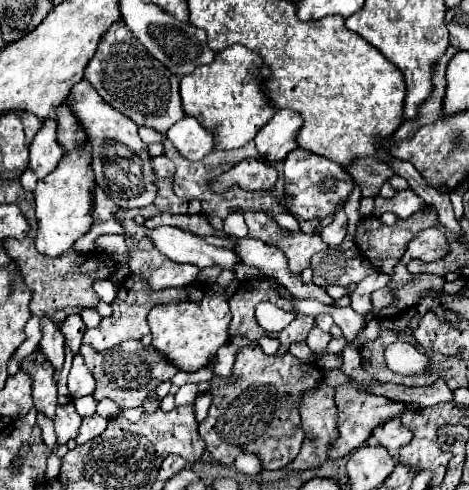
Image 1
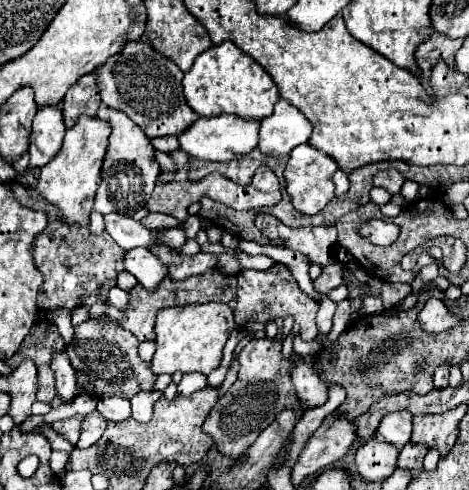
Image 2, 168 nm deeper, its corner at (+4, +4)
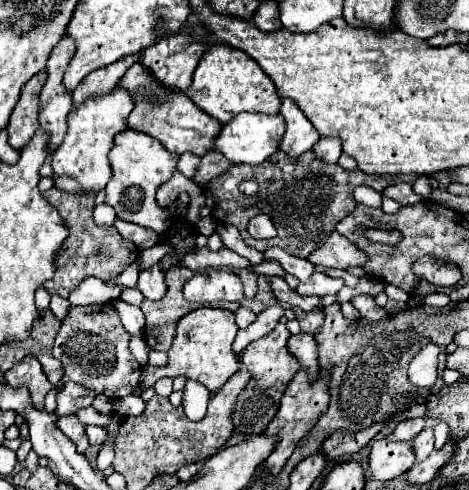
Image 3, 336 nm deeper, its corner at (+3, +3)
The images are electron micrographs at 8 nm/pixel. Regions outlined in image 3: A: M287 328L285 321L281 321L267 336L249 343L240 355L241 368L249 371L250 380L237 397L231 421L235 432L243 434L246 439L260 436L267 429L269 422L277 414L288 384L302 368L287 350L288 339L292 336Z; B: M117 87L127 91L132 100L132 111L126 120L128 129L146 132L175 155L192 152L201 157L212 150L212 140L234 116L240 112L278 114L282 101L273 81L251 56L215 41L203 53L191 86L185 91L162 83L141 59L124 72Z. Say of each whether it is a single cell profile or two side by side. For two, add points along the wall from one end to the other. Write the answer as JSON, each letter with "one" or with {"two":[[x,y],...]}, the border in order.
{"A":"one","B":{"two":[[185,91],[184,93],[192,103],[222,124]]}}

